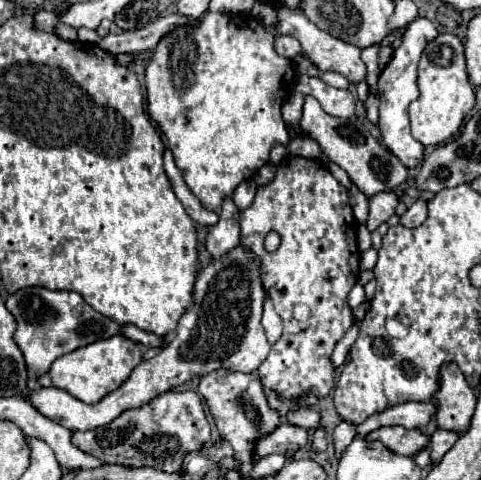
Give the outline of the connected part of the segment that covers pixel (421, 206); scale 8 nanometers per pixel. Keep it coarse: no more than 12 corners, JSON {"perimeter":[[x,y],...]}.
{"perimeter":[[417,199],[401,217],[401,225],[419,227],[427,217],[427,203]]}

